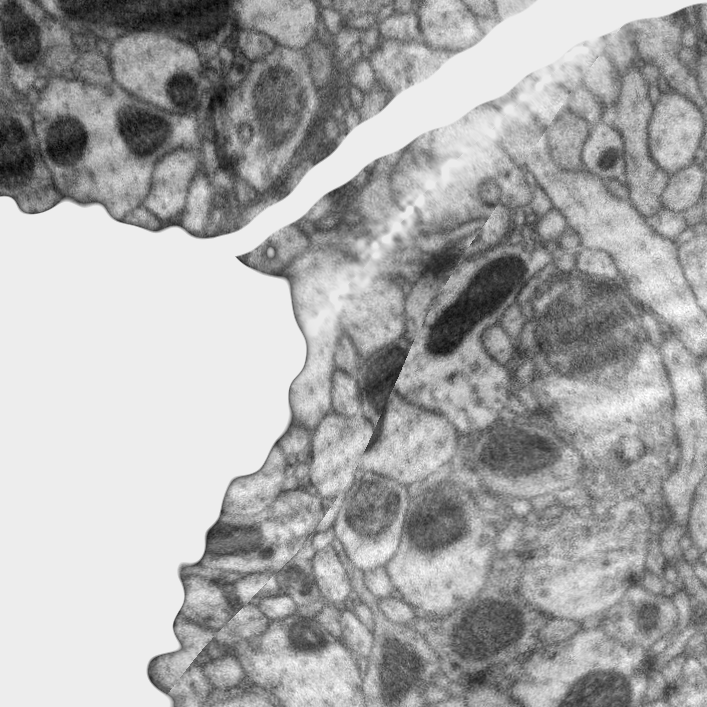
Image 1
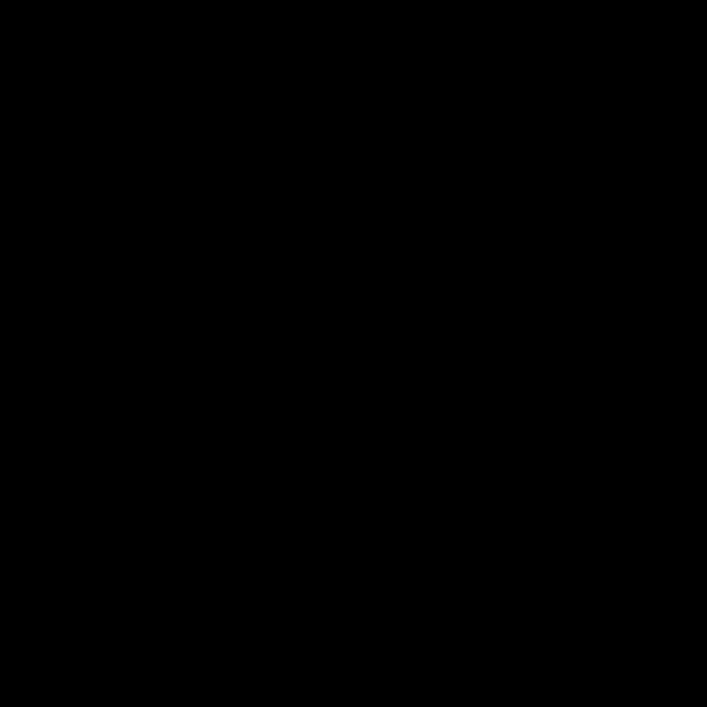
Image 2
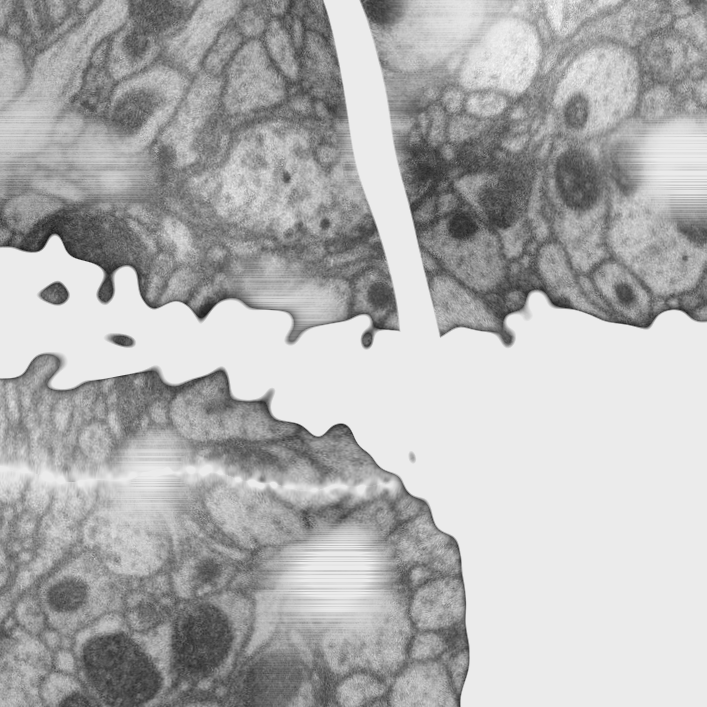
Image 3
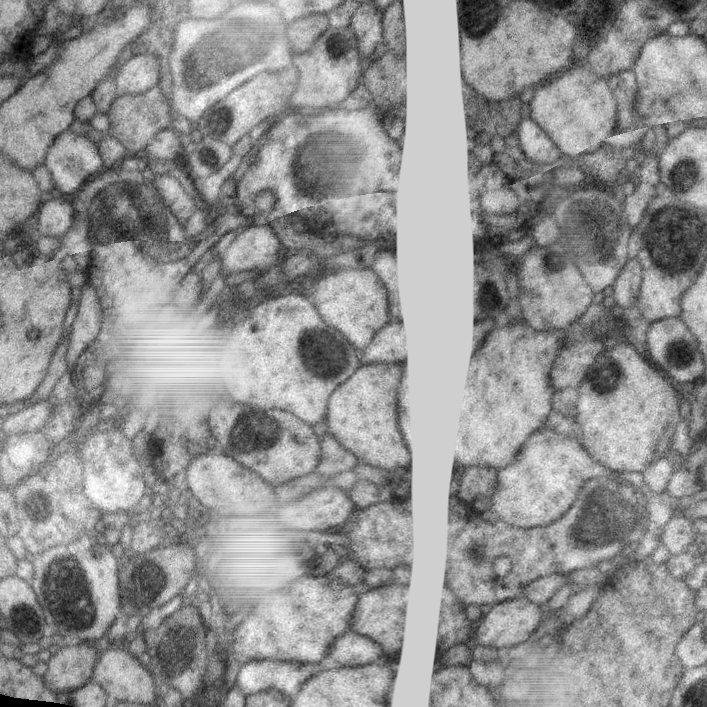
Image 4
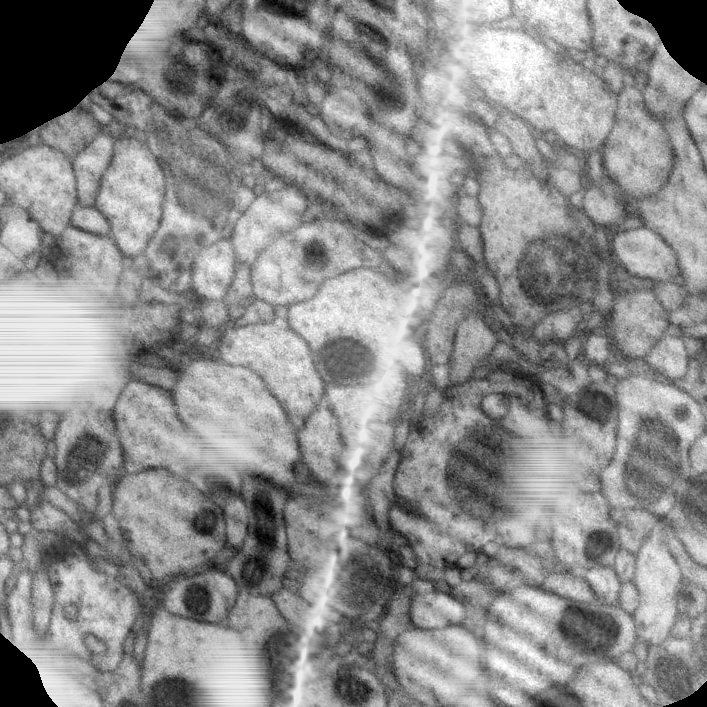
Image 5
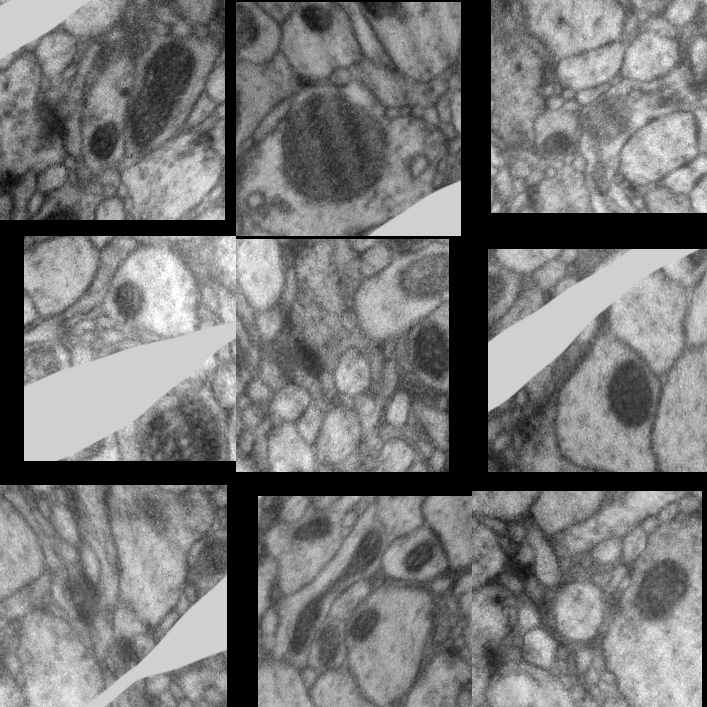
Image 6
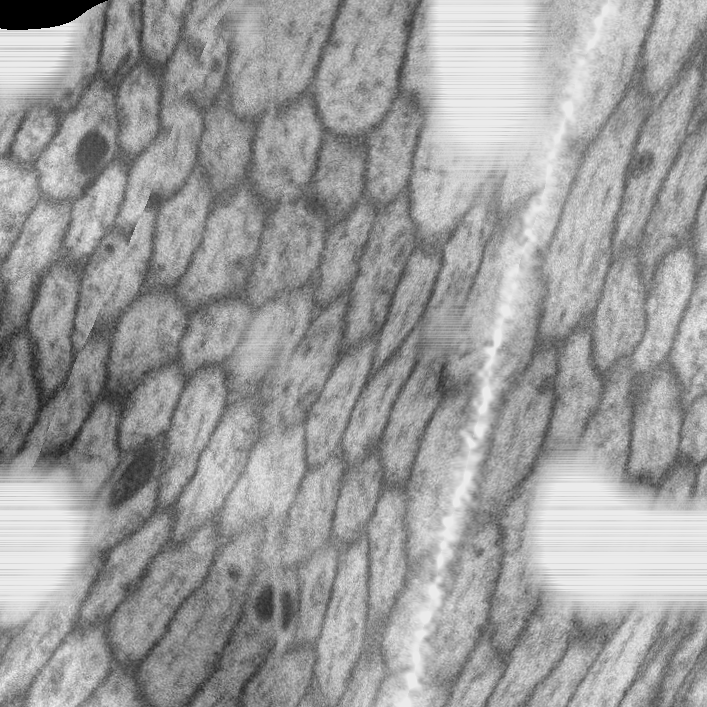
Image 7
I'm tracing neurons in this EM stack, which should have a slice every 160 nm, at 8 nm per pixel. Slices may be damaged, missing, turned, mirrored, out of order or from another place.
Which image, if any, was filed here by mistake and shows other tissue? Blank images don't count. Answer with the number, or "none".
7

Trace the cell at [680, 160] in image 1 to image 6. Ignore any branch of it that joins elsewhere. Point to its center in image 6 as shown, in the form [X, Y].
[260, 264]

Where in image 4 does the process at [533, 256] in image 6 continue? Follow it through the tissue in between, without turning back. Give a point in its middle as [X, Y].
[256, 248]

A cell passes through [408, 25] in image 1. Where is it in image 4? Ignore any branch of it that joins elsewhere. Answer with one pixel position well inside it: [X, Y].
[365, 24]

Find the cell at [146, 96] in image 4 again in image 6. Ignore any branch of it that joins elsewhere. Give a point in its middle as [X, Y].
[341, 436]

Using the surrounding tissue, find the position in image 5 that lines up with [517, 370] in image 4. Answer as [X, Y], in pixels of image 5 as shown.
[273, 452]

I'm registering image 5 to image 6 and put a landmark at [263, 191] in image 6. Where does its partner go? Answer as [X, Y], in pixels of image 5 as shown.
[502, 401]

